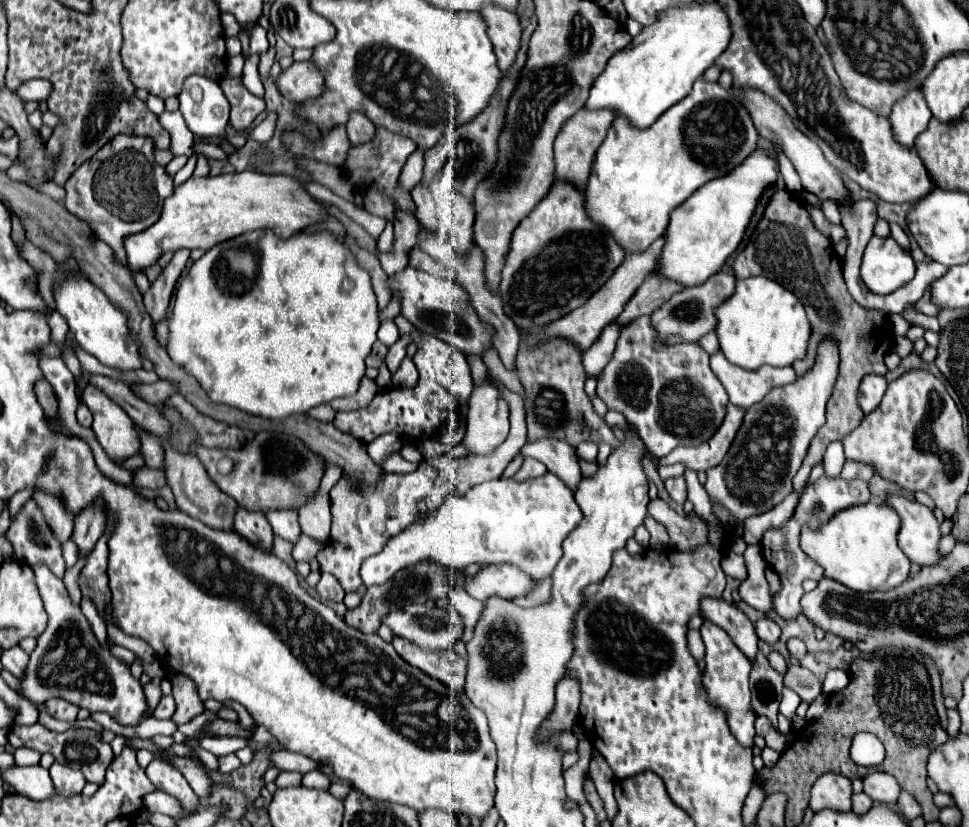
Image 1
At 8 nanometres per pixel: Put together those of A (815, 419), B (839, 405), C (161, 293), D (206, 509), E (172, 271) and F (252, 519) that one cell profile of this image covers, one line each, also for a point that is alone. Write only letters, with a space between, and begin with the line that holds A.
A
B
C E
D
F

